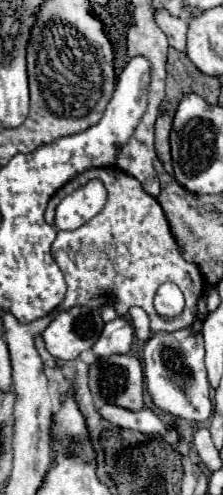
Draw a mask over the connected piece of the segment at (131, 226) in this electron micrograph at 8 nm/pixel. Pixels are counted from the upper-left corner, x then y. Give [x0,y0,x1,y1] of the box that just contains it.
[51,167,205,331]

